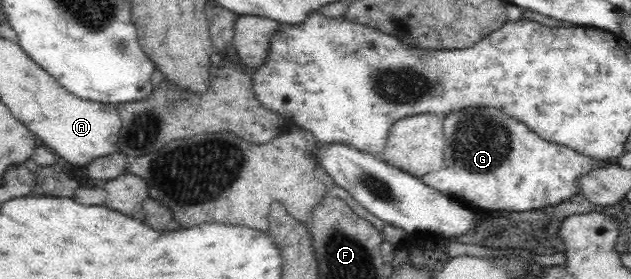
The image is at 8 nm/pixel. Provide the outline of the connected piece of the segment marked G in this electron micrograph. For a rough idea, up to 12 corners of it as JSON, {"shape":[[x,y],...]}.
{"shape":[[490,106],[444,117],[420,180],[479,211],[577,195],[603,166]]}

